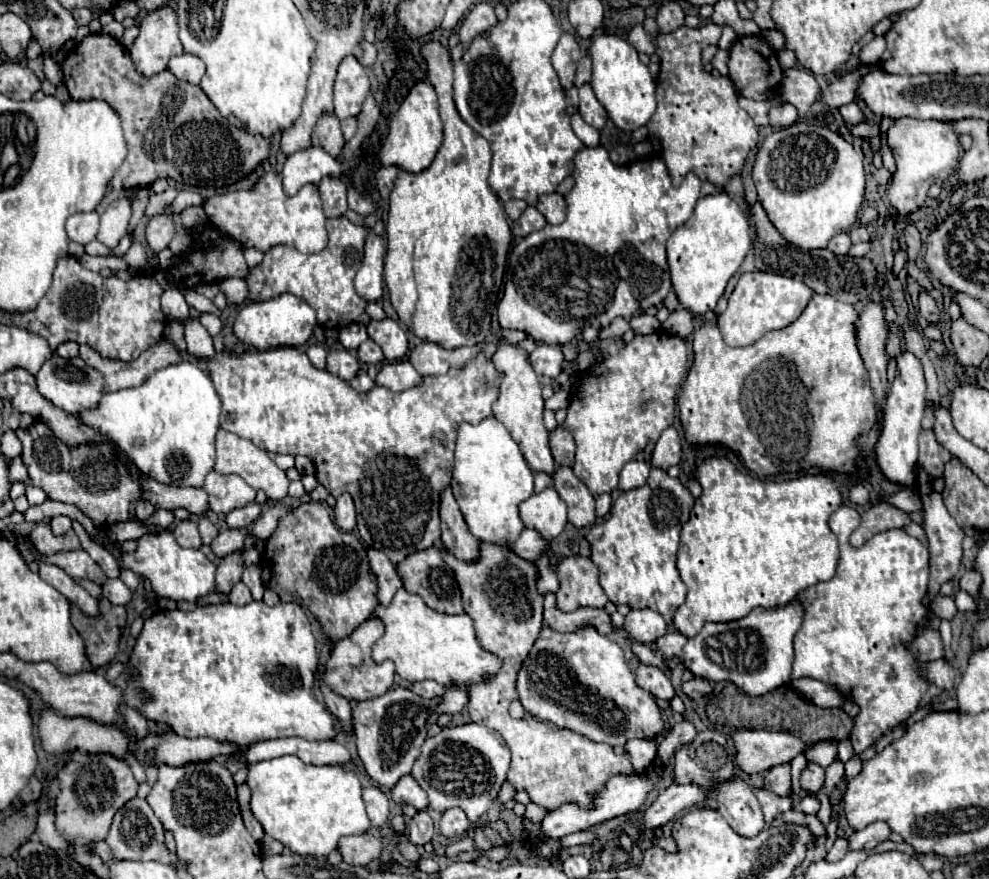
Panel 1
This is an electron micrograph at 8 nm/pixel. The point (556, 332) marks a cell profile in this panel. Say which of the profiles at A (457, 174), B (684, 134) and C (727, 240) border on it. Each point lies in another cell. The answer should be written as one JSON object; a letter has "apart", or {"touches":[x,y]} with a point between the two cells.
{"A":{"touches":[504,276]},"B":{"touches":[683,177]},"C":{"touches":[669,237]}}

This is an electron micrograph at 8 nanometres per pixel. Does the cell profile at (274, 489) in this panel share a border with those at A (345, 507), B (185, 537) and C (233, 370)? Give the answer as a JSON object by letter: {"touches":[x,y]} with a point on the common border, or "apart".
{"A":"apart","B":"apart","C":{"touches":[248,439]}}

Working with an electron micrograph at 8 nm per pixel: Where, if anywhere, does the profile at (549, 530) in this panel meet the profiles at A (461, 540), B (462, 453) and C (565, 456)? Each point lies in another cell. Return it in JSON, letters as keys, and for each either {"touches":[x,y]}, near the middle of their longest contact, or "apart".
{"A":"apart","B":{"touches":[519,511]},"C":"apart"}

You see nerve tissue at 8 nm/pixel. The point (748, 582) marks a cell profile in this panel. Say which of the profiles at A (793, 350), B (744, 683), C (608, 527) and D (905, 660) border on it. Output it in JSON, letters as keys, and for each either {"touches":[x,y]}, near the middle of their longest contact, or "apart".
{"A":{"touches":[821,471]},"B":{"touches":[742,616]},"C":{"touches":[677,567]},"D":{"touches":[838,551]}}

